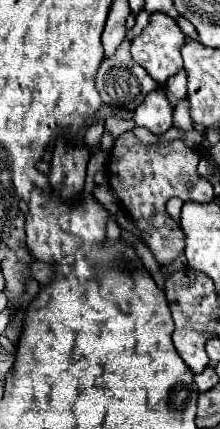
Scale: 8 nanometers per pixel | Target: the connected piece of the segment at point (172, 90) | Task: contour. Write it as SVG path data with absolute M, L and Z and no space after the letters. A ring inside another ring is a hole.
M181 68L175 76L167 80L167 98L173 104L177 104L185 96L187 96L187 76L185 76L185 70Z

